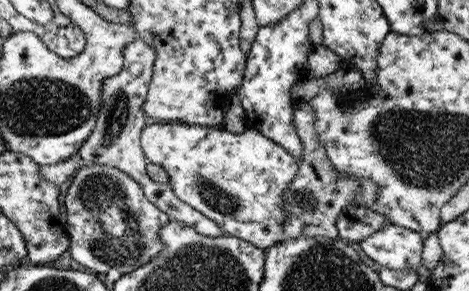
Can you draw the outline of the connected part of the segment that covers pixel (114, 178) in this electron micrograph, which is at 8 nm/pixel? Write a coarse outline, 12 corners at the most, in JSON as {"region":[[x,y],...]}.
{"region":[[86,164],[63,204],[69,254],[121,274],[171,218],[118,168]]}

